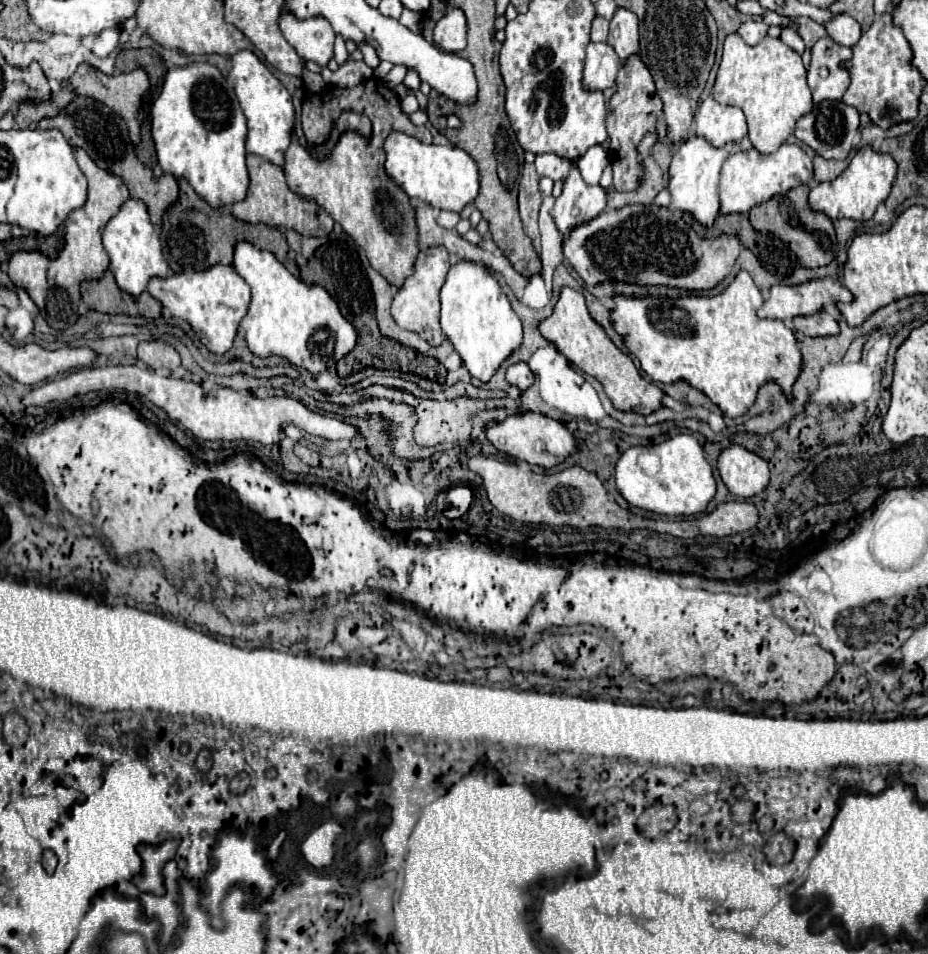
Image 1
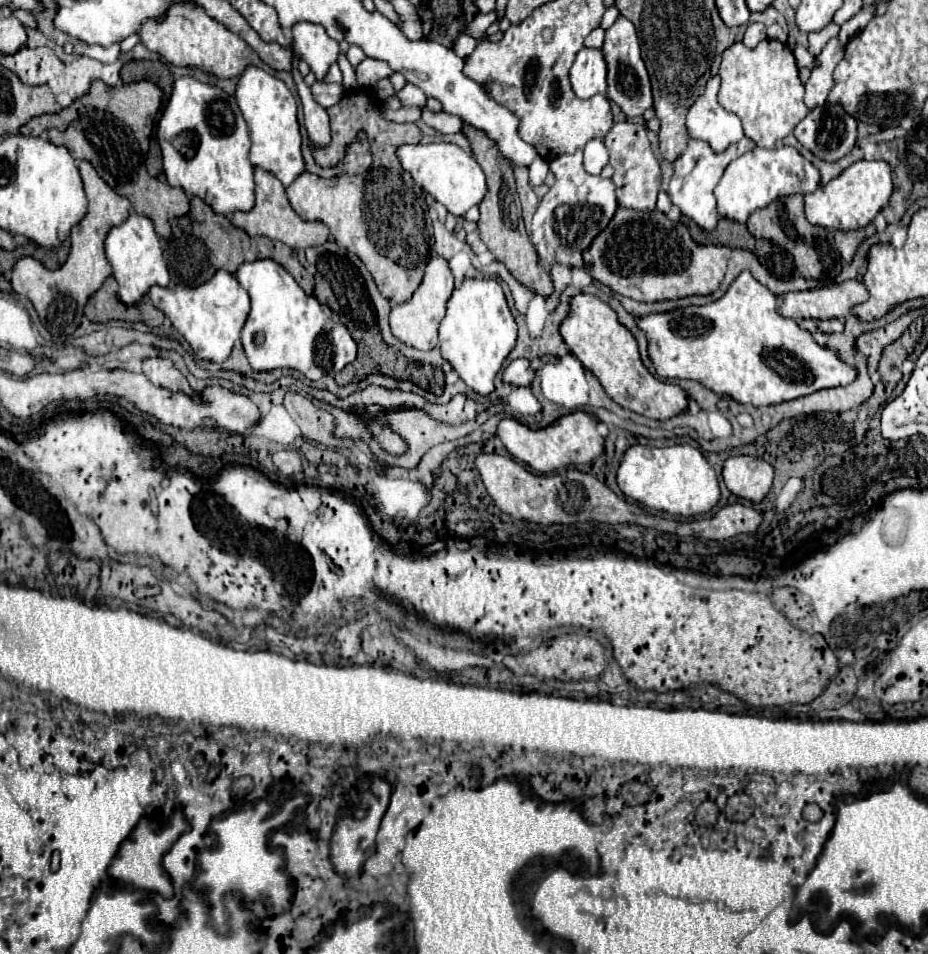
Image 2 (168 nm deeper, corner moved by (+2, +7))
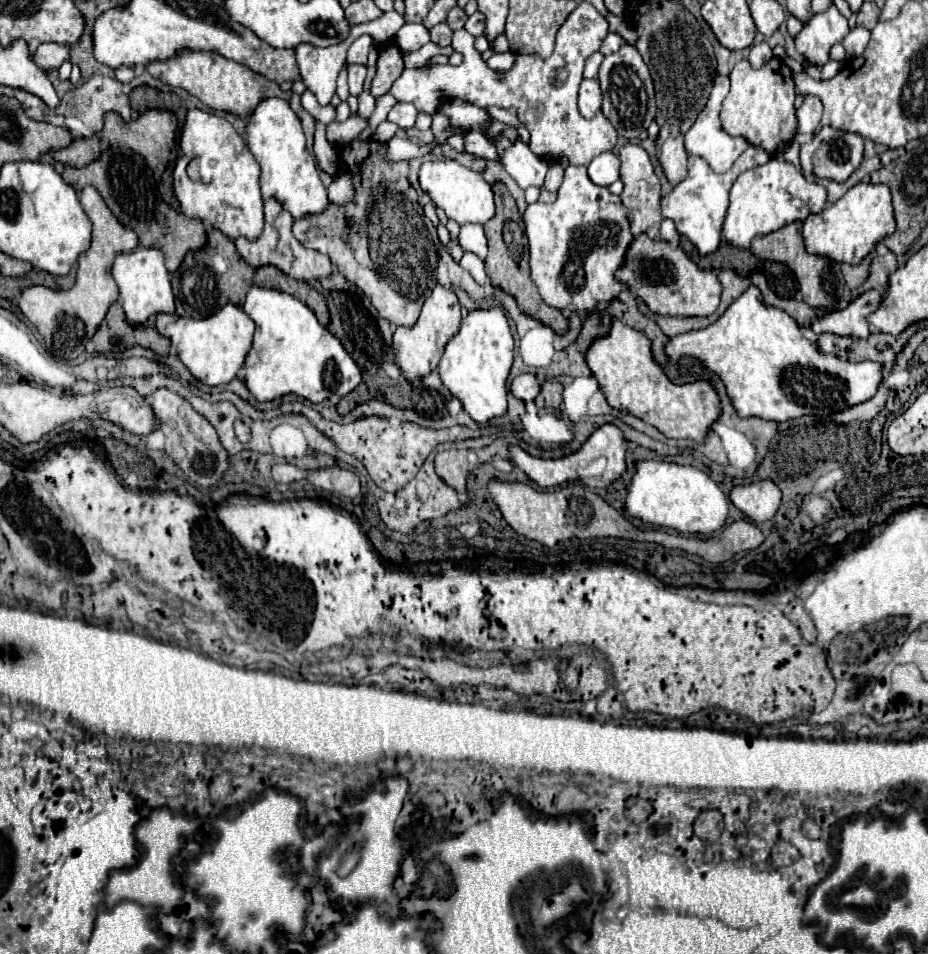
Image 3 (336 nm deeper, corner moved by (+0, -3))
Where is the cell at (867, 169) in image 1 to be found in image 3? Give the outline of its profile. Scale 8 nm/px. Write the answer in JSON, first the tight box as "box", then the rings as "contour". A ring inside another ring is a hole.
{"box":[804,184,896,264],"contour":[[[856,184],[838,202],[824,208],[818,216],[804,222],[804,244],[808,254],[824,256],[834,262],[860,264],[870,250],[896,230],[890,190],[884,184]]]}

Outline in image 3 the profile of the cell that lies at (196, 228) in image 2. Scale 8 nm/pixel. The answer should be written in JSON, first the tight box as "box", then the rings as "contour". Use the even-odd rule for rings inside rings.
{"box":[172,230,330,326],"contour":[[[208,230],[208,246],[204,250],[200,250],[200,252],[188,254],[186,260],[184,260],[184,264],[172,274],[174,296],[182,302],[186,316],[192,316],[192,318],[208,318],[208,316],[216,314],[224,304],[236,304],[236,306],[242,308],[242,304],[246,300],[246,292],[248,292],[250,286],[262,286],[262,288],[272,288],[272,290],[286,292],[286,294],[298,298],[298,300],[302,300],[318,316],[318,322],[322,326],[328,326],[328,322],[330,322],[330,314],[328,314],[326,302],[324,302],[324,298],[322,298],[320,292],[316,292],[314,288],[310,288],[310,284],[306,284],[306,282],[290,280],[286,274],[282,274],[274,266],[264,266],[264,268],[260,268],[256,272],[236,252],[234,242],[230,238],[226,238],[218,230]],[[212,258],[224,260],[226,268],[222,268],[218,272],[212,272]]]}

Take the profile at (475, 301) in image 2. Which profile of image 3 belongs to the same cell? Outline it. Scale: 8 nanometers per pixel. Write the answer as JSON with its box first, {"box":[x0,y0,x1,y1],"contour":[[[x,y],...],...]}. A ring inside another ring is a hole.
{"box":[438,308,514,424],"contour":[[[500,308],[468,312],[468,316],[462,320],[460,332],[448,342],[438,364],[440,380],[450,394],[462,402],[464,410],[474,422],[486,424],[488,420],[506,414],[506,380],[512,368],[512,356],[514,340],[508,320]]]}

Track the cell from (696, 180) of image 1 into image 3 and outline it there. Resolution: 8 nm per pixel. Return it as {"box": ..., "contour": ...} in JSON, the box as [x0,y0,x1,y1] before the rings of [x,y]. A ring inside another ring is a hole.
{"box":[662,146,770,256],"contour":[[[748,146],[748,150],[734,162],[732,170],[726,174],[716,174],[712,168],[698,156],[688,158],[688,176],[682,180],[674,190],[662,198],[662,216],[670,218],[678,230],[680,236],[686,236],[696,250],[704,256],[714,252],[720,246],[720,232],[722,232],[722,222],[726,218],[728,210],[728,192],[734,184],[734,180],[756,166],[762,166],[770,160],[770,154],[758,146]]]}

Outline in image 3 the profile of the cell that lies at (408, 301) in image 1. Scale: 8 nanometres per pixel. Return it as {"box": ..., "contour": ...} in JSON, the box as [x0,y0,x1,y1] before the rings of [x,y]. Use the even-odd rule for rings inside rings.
{"box":[392,284,462,382],"contour":[[[438,284],[432,290],[430,298],[424,302],[422,314],[420,314],[418,322],[414,324],[414,328],[396,328],[396,332],[394,332],[392,348],[394,348],[396,364],[402,370],[402,376],[408,382],[414,382],[414,380],[422,380],[432,370],[436,370],[448,340],[460,330],[460,324],[462,324],[462,306],[460,306],[456,294]]]}

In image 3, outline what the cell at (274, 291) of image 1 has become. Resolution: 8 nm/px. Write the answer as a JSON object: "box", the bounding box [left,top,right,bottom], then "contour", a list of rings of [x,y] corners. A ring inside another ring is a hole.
{"box":[242,286,362,404],"contour":[[[252,286],[244,302],[244,312],[254,320],[256,332],[242,378],[258,402],[296,394],[318,404],[322,400],[340,400],[360,384],[362,374],[352,356],[298,298],[286,292]]]}

